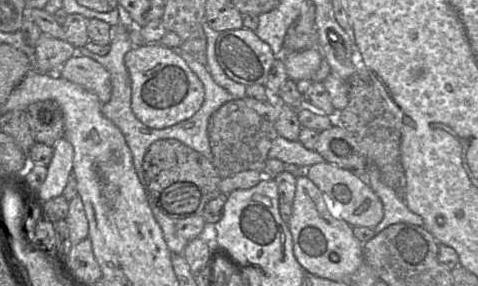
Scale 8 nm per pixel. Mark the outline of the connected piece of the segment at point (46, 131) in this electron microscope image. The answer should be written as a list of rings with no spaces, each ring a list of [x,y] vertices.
[[[45,99],[31,104],[26,109],[26,121],[35,143],[53,147],[64,137],[64,113],[53,99]]]

